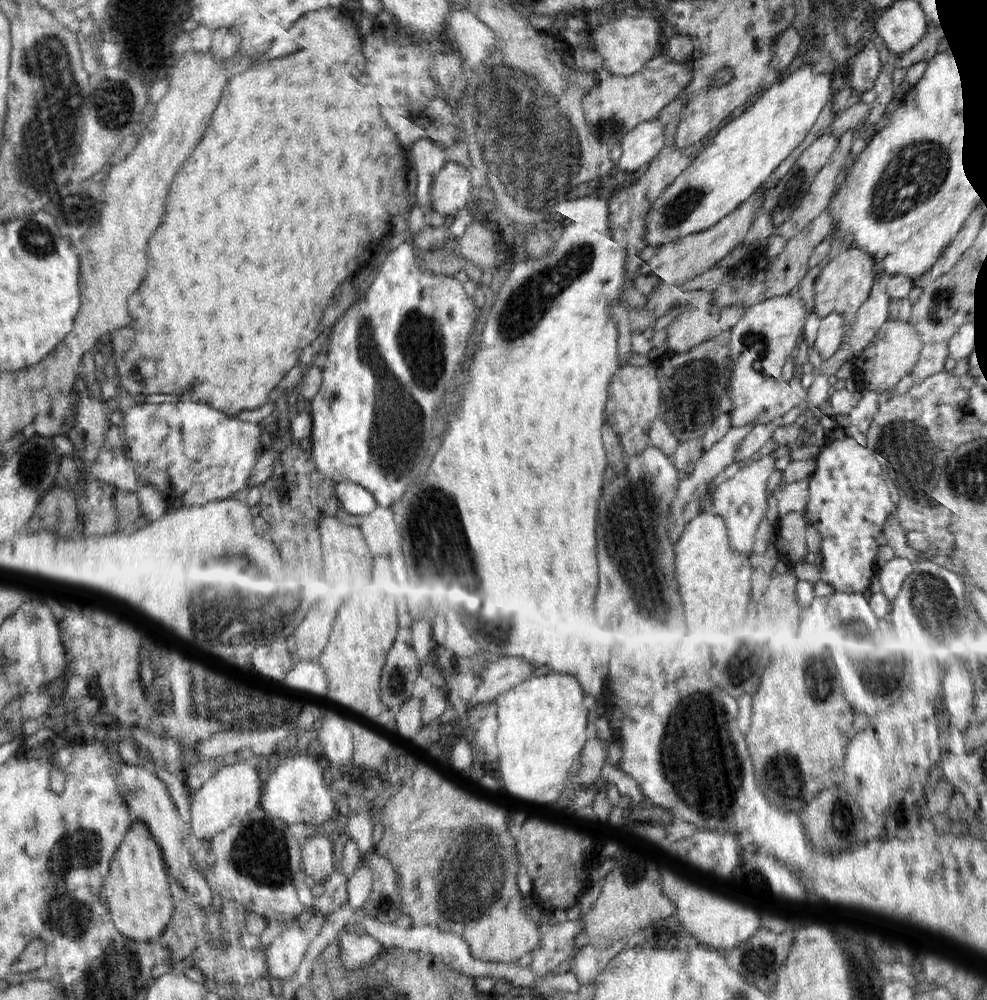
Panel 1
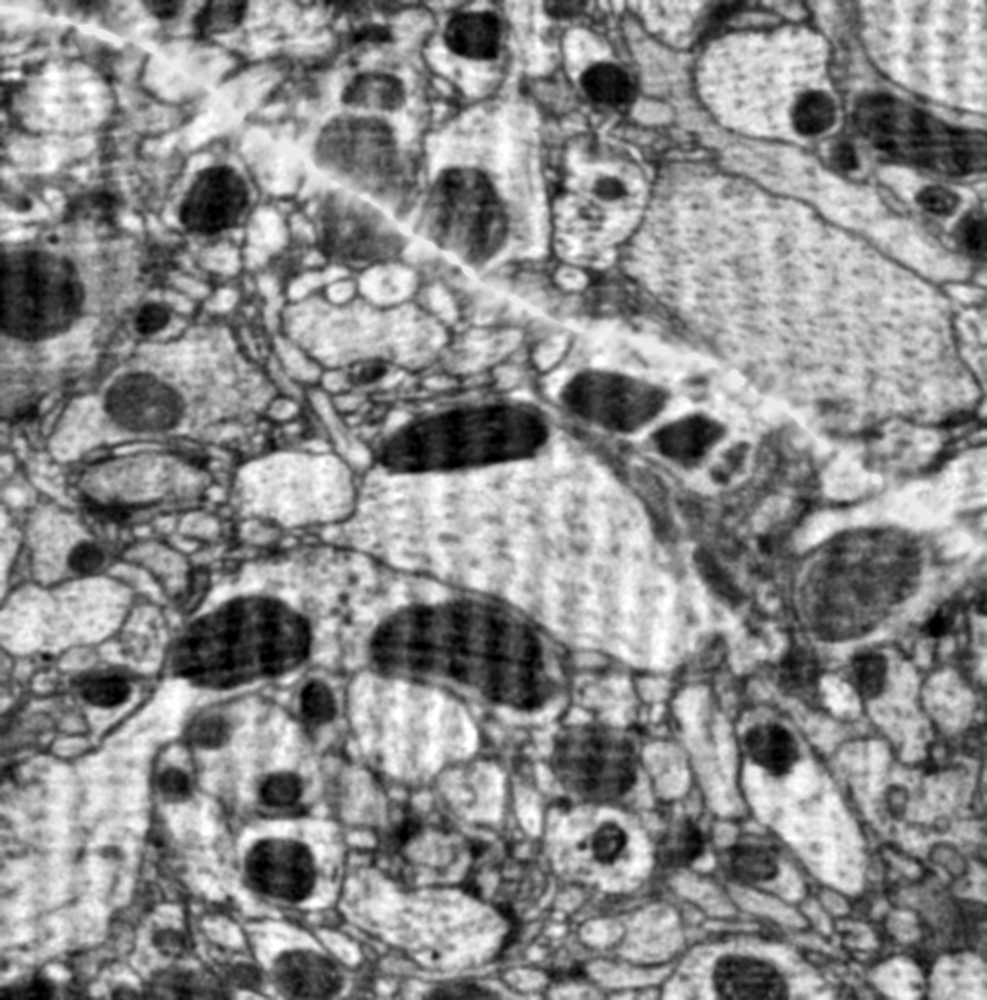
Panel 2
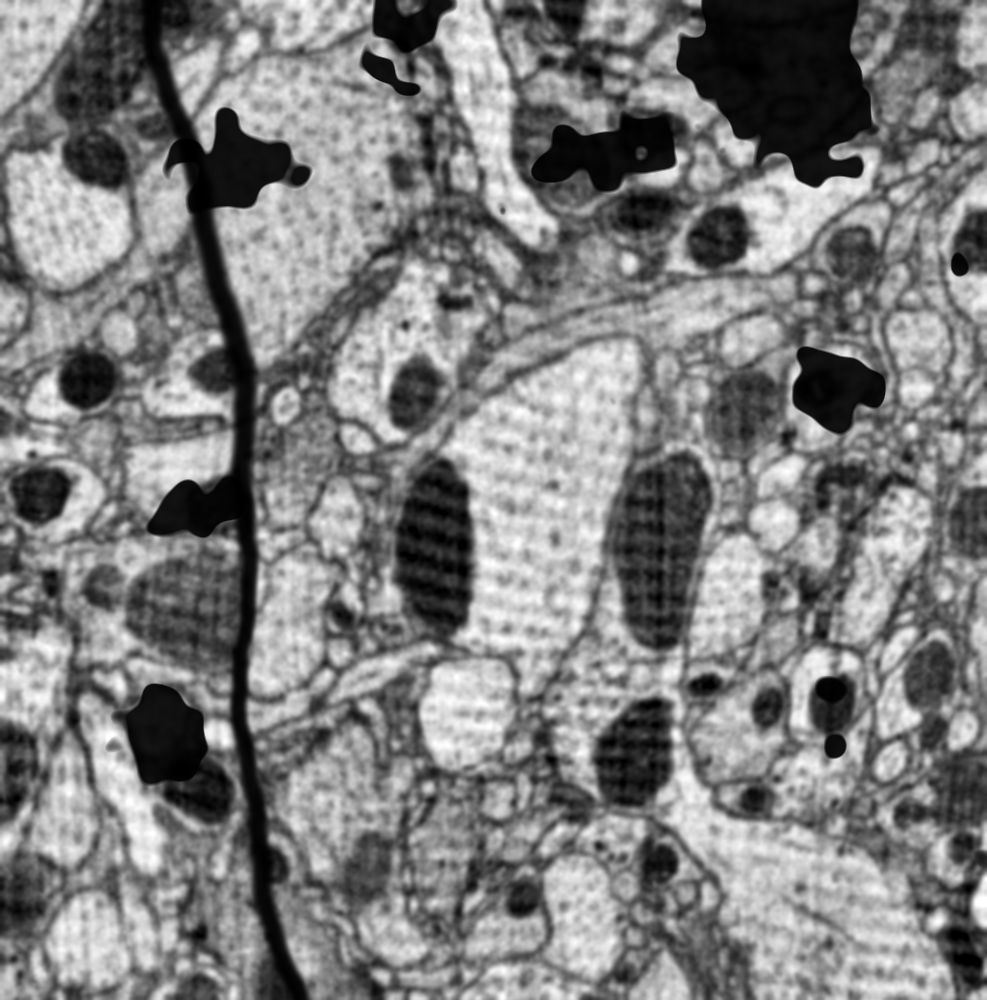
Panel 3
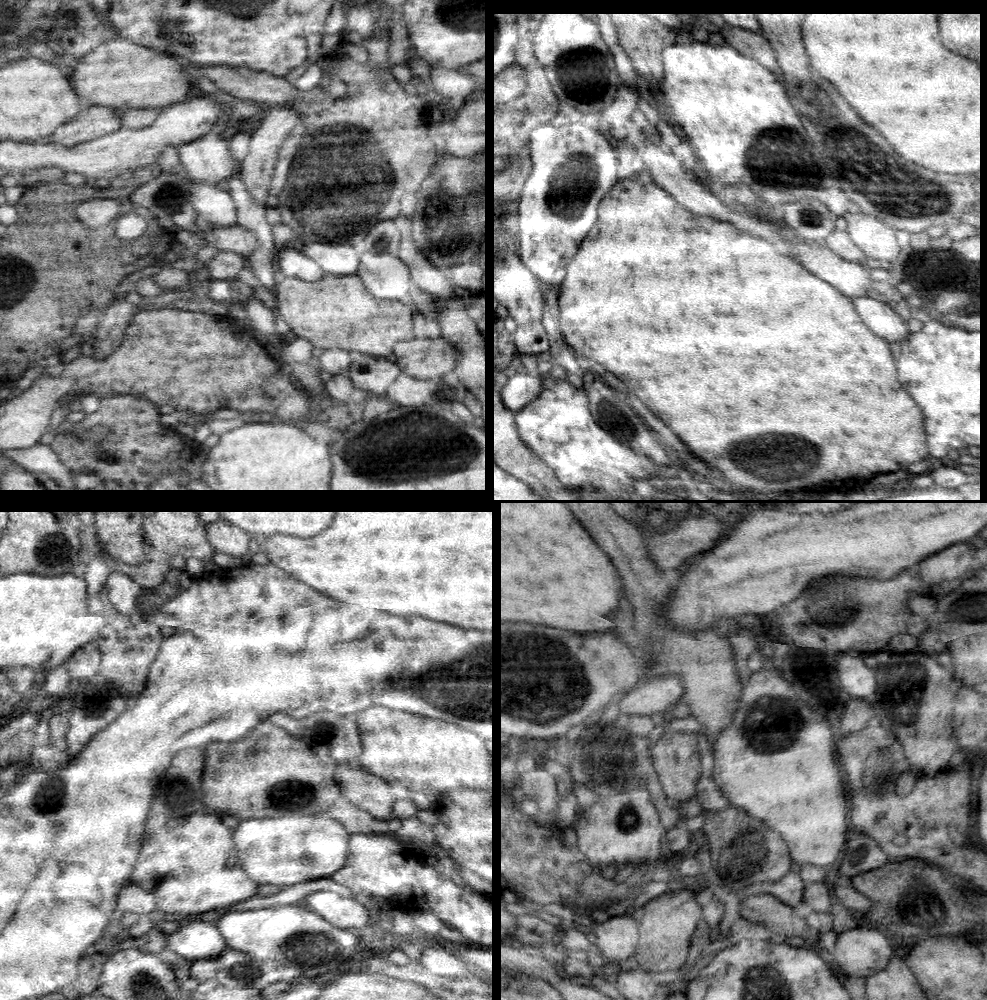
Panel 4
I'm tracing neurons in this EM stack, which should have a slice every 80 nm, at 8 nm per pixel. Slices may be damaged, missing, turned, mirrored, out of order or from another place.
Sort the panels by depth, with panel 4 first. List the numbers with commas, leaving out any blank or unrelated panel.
4, 3, 2, 1

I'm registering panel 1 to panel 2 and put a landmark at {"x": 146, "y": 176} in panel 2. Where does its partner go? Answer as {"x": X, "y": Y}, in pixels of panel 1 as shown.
{"x": 248, "y": 936}

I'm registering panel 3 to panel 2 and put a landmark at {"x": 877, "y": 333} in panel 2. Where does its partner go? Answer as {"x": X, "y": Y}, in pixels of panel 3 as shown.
{"x": 303, "y": 123}

